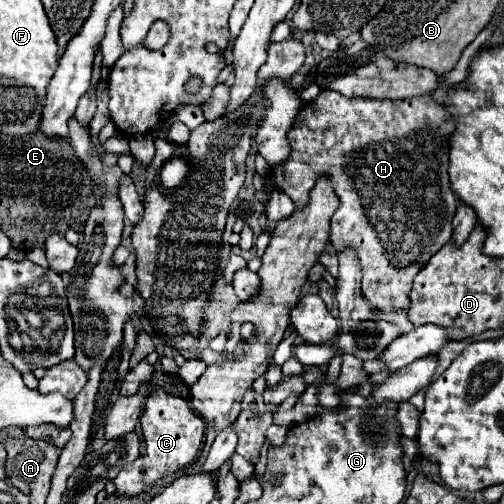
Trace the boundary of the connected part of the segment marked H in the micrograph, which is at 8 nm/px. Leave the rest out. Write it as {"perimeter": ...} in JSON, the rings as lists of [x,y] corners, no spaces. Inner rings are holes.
{"perimeter":[[[322,90],[320,96],[306,104],[296,120],[294,126],[288,132],[288,140],[292,146],[292,154],[290,160],[284,162],[282,166],[274,168],[272,176],[276,186],[286,192],[296,206],[302,206],[308,202],[308,192],[314,186],[314,180],[318,178],[318,174],[328,174],[334,182],[334,190],[340,196],[340,208],[336,210],[336,214],[332,216],[332,230],[330,230],[330,242],[336,246],[336,250],[340,252],[346,244],[352,244],[358,248],[358,256],[362,260],[362,294],[364,298],[378,310],[382,312],[396,312],[396,310],[406,310],[410,306],[410,288],[414,282],[414,276],[428,264],[428,260],[450,240],[450,232],[452,232],[452,218],[456,212],[456,194],[450,188],[450,176],[448,176],[448,166],[450,166],[450,136],[456,132],[456,118],[448,112],[448,108],[440,102],[436,102],[432,96],[420,96],[420,98],[406,98],[406,100],[362,100],[362,98],[346,98],[340,92],[330,92],[330,90]]]}

